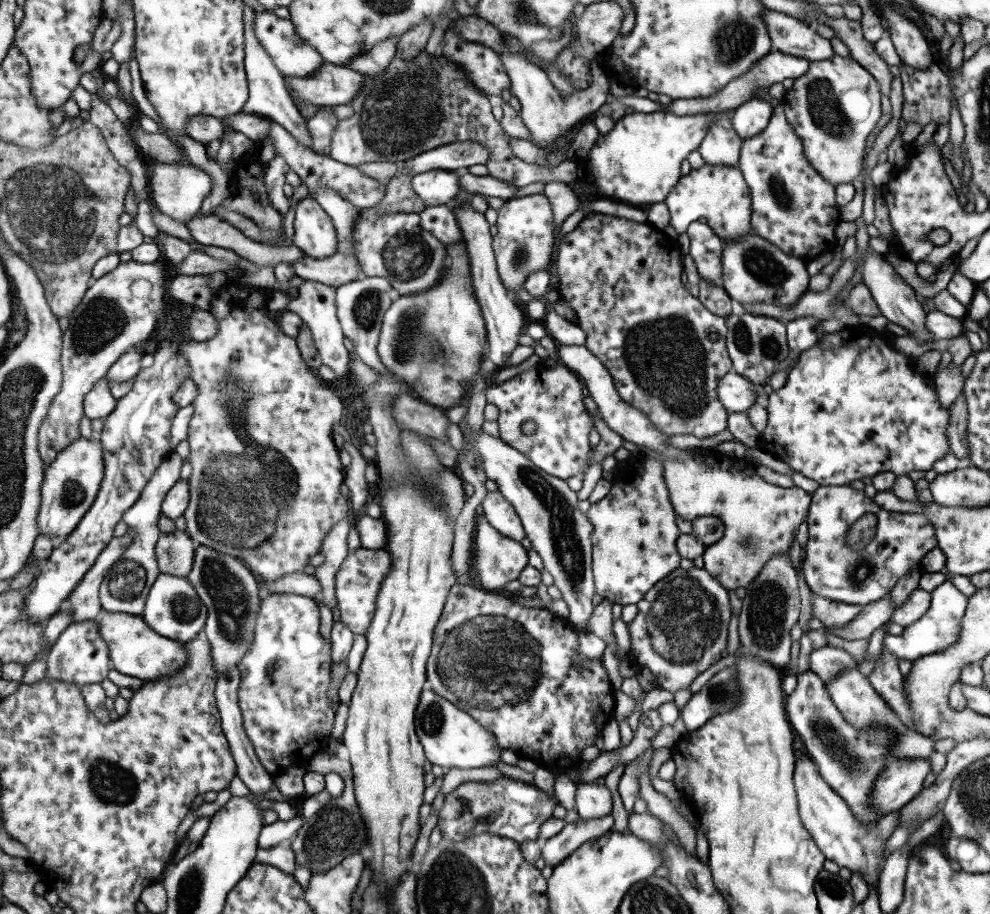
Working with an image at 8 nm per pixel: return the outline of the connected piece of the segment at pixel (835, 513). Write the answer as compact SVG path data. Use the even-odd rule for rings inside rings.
M848 484L818 486L810 493L806 523L808 539L801 564L805 584L812 594L845 604L862 606L879 600L910 568L920 567L920 560L936 546L933 526L925 516L887 512ZM865 514L875 516L876 535L863 548L849 548L845 535Z

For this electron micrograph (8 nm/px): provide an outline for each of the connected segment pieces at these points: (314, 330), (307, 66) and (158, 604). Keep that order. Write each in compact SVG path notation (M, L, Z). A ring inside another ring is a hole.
M305 280L297 287L298 297L289 300L285 310L297 313L297 316L309 328L314 347L317 349L321 364L329 366L335 373L335 379L343 380L348 373L348 362L351 354L343 345L343 333L336 317L334 303L335 287L321 284L311 280Z
M263 11L254 13L253 34L261 48L271 57L277 70L284 76L309 76L322 63L322 58L305 40L301 40L295 33L293 23L289 17L278 18L272 12Z
M160 572L148 590L140 617L149 625L149 628L154 629L161 636L184 644L203 628L206 606L185 577Z

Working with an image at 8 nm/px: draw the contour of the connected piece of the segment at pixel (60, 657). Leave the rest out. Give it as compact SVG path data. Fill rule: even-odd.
M98 619L75 621L71 623L56 640L52 651L48 654L47 674L41 683L51 681L67 681L75 685L102 683L111 670L111 653L108 642L101 634Z

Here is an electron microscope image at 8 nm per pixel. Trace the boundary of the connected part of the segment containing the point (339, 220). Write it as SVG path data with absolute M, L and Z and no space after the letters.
M327 187L316 189L314 193L309 194L309 196L317 201L317 204L332 220L337 233L335 254L339 253L352 256L356 260L356 265L358 266L358 276L356 276L356 279L365 277L362 270L360 270L358 257L355 256L354 248L352 248L352 238L350 238L350 230L352 229L352 224L358 209L350 202L343 200L337 192L333 192L327 189Z

